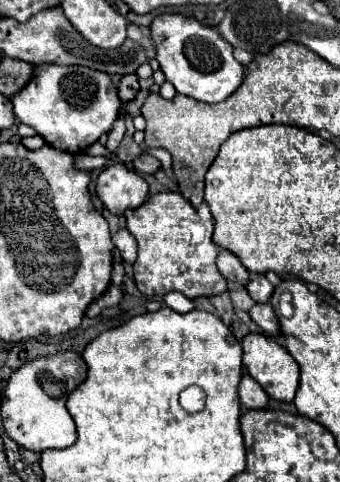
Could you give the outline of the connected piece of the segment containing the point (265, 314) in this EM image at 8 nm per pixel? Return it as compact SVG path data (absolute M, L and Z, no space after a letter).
M256 303L250 311L252 321L266 333L266 335L280 335L280 325L278 325L278 317L272 309L270 303Z

